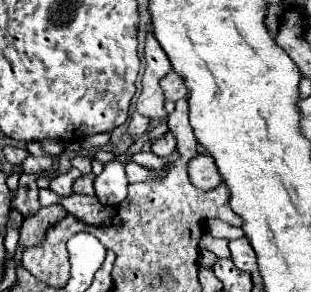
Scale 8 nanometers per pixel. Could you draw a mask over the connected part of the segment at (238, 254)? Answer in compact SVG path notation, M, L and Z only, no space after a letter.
M245 237L229 241L229 249L231 249L231 259L239 269L243 269L247 273L253 273L257 269L255 251L253 251L253 247L249 245L249 241Z

